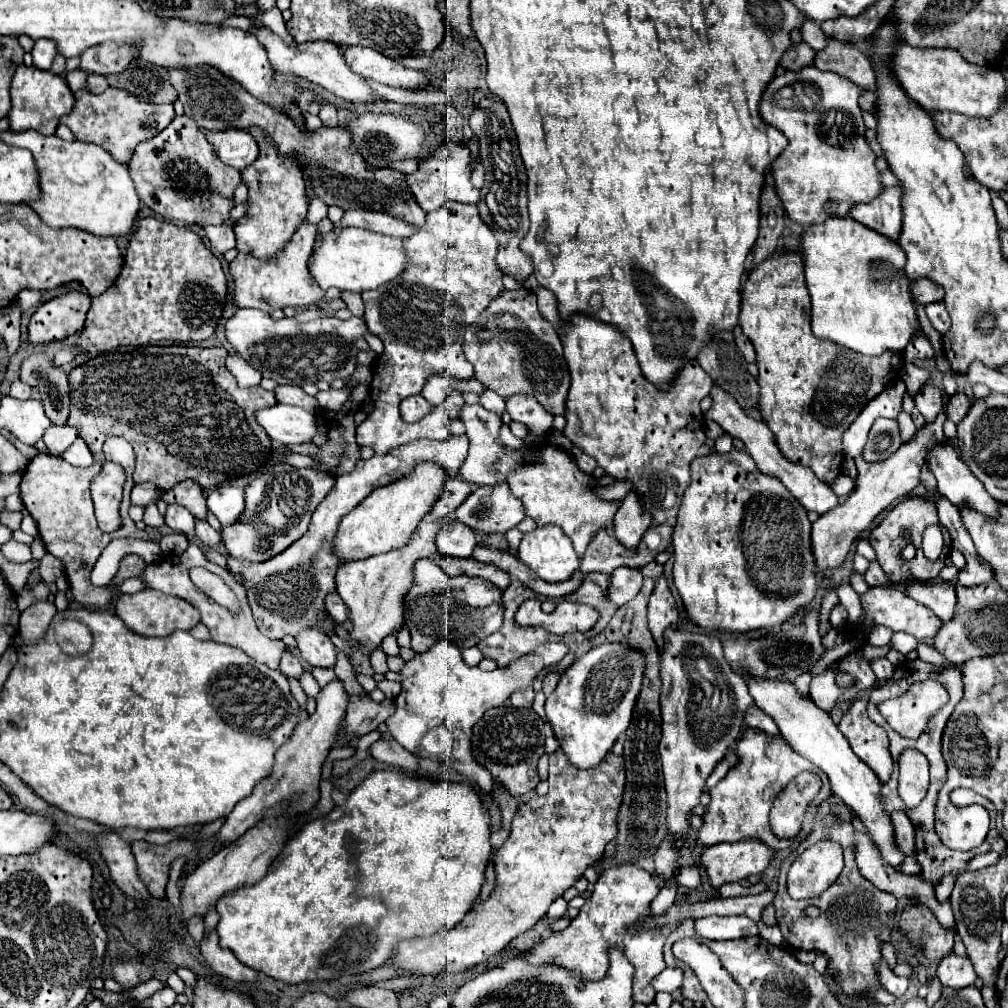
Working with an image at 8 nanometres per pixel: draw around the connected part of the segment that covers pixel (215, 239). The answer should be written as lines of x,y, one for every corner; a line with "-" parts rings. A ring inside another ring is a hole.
220,224
220,226
206,226
206,238
210,240
210,244
218,250
218,252
228,252
232,248
236,248
236,238
234,238
234,228
228,224

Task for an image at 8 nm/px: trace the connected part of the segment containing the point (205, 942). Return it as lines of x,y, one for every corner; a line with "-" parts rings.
204,930
204,938
200,942
200,952
216,974
222,974
222,976
236,980
236,982
254,982
258,978
258,972
244,966
234,956
232,950
220,948
216,930

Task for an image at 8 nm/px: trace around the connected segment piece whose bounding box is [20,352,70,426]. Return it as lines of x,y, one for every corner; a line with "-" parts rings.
42,352
30,354
20,366
22,380
40,392
40,400
52,424
66,424
70,412
68,374

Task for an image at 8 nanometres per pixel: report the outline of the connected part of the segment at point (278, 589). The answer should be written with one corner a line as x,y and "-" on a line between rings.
450,436
444,442
410,442
406,446
398,446
396,450
384,456
376,454
370,460
360,460
350,474
336,478
334,488
320,502
320,506
316,506
308,532
292,546
288,546
282,554
276,554
266,562
228,558
228,570
234,576
244,578
248,604
252,608
258,630
274,640
282,640
286,634
298,636
306,628
316,628
324,634
334,632
334,620
332,618
322,620
318,618
318,614
326,612
324,598
330,592
336,592
334,574
338,570
340,560
334,554
334,538
342,516
346,516
356,504
360,504
372,490
386,486
392,480
412,472
416,462
432,460
438,466
444,466
450,474
454,474
464,464
466,454
468,454
468,436

